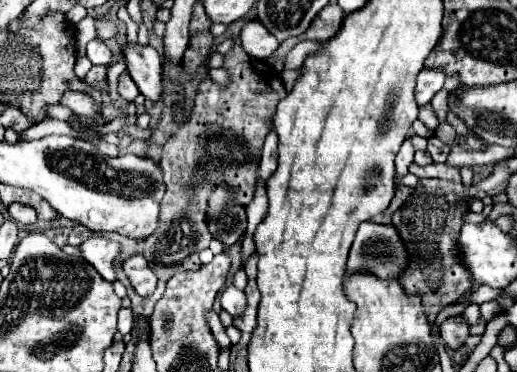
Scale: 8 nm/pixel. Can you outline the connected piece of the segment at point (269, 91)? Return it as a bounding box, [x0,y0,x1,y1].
[103,38,287,320]

